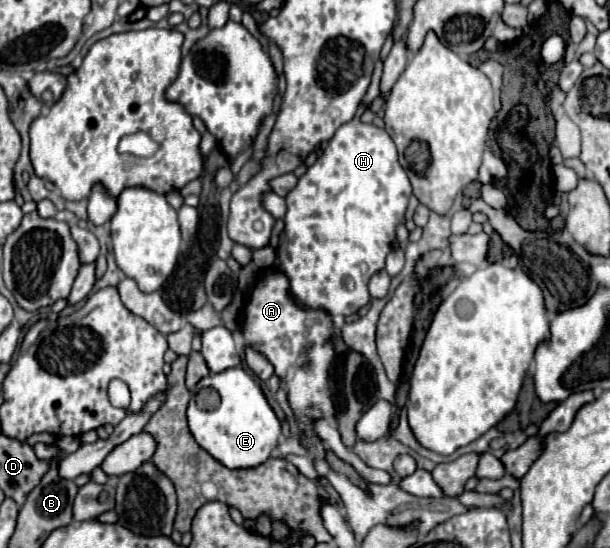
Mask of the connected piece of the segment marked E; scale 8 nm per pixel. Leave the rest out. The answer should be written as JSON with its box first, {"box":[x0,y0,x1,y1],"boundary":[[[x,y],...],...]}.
{"box":[188,367,280,469],"boundary":[[[232,367],[204,377],[196,389],[188,405],[188,425],[202,449],[230,469],[254,467],[270,457],[280,437],[280,421],[250,371]]]}

